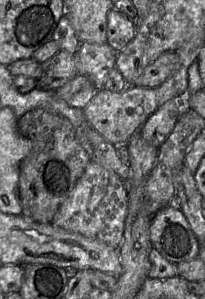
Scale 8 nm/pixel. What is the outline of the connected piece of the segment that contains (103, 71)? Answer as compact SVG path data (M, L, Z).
M82 42L76 56L78 74L87 76L98 90L103 89L109 72L116 68L117 54L108 43Z

